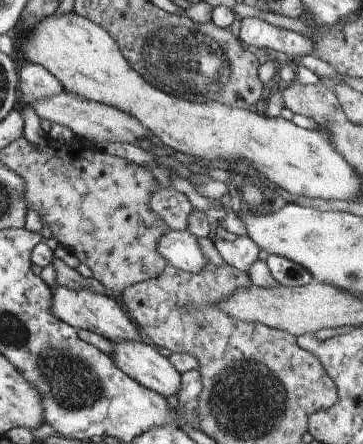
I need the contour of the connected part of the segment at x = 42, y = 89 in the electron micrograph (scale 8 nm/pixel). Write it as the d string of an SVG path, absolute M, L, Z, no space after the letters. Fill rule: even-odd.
M28 63L17 72L17 89L30 103L56 97L63 91L61 83L46 68Z

